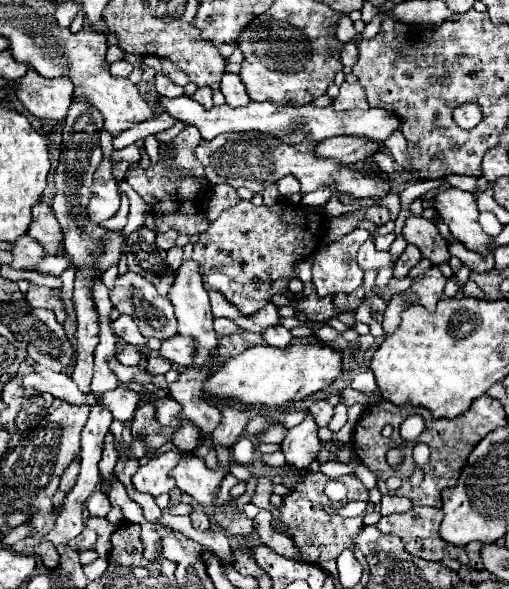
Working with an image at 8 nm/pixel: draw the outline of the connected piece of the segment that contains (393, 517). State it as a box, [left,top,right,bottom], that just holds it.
[376,506,484,570]

